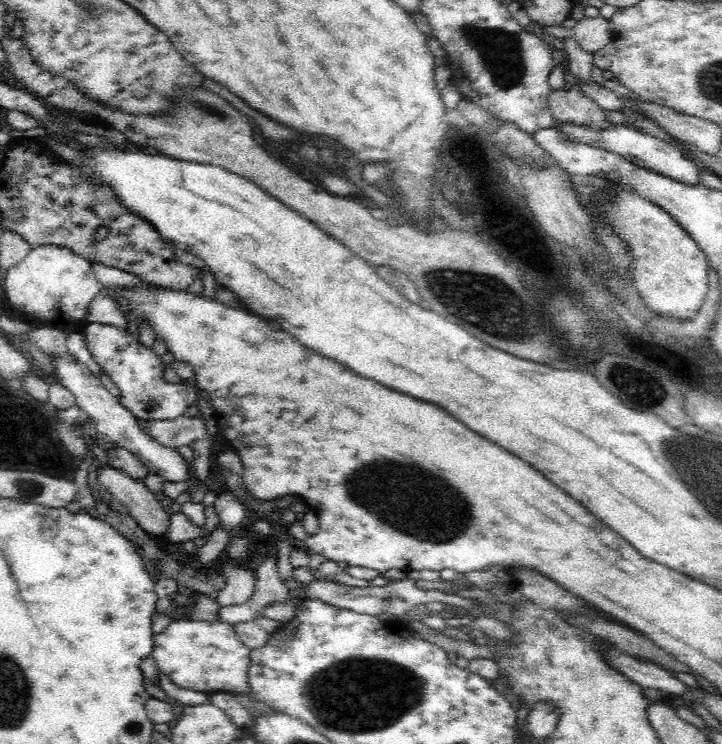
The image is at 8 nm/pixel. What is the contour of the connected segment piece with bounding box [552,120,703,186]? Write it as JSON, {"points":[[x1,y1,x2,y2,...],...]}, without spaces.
{"points":[[554,120,552,128,578,143,600,147,614,154,620,154,625,160,636,164,640,168,662,174,678,182,688,183,688,185,701,184,699,178,703,170,682,150,676,148,672,143,664,141,662,137,651,136,630,127,614,124,608,129,598,131,598,129,590,129,590,127,584,125,574,125,574,123,562,123]]}

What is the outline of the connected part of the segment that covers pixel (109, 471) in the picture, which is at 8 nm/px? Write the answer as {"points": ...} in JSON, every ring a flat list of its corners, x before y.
{"points":[[107,464,97,470,97,484,112,494,116,501,120,501,148,534,165,539,164,534,171,525,171,514,143,482]]}

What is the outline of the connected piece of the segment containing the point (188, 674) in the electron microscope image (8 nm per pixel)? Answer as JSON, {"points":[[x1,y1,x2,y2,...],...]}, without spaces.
{"points":[[176,620,170,622,162,634,154,635,152,658,160,672,180,688,192,690,247,694,247,670,251,650,236,635,235,626,224,622]]}

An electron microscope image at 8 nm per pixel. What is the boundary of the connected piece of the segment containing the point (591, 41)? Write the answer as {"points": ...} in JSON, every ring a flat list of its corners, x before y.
{"points":[[602,15,596,17,584,17,573,28,574,37,582,50,594,54,604,48,612,38,610,20]]}

